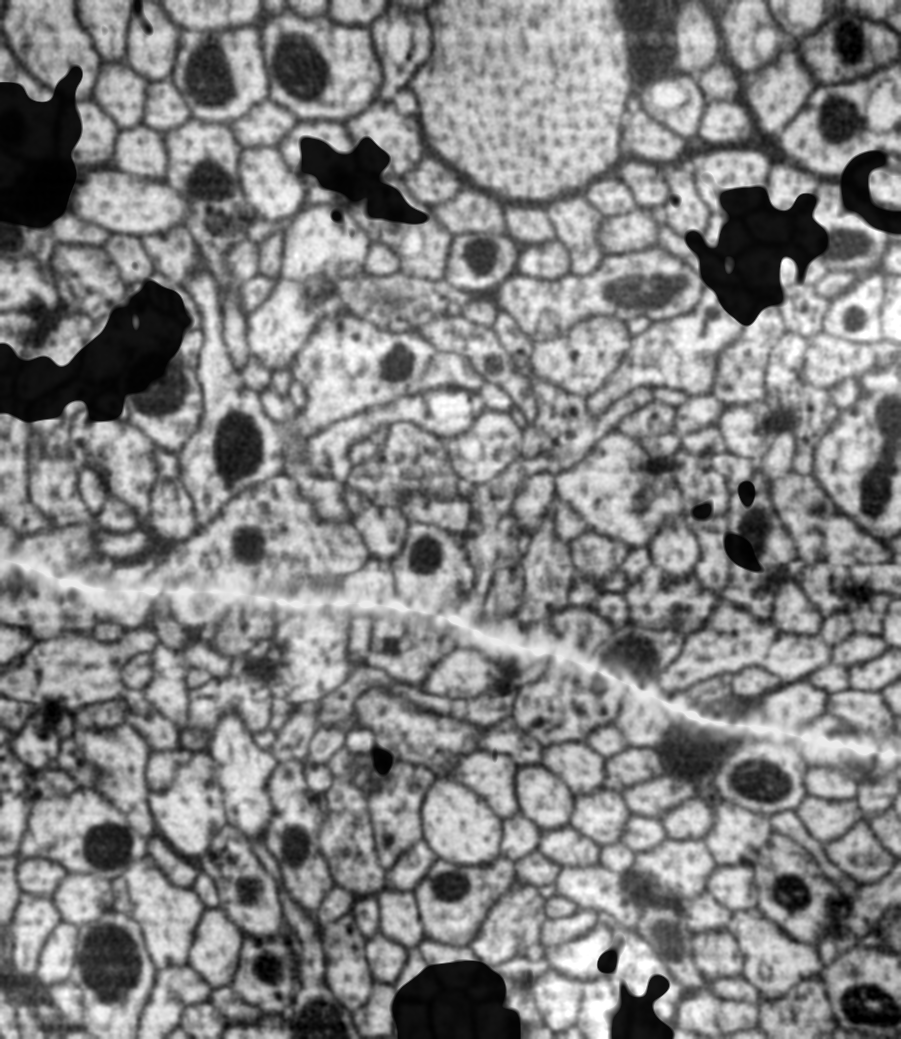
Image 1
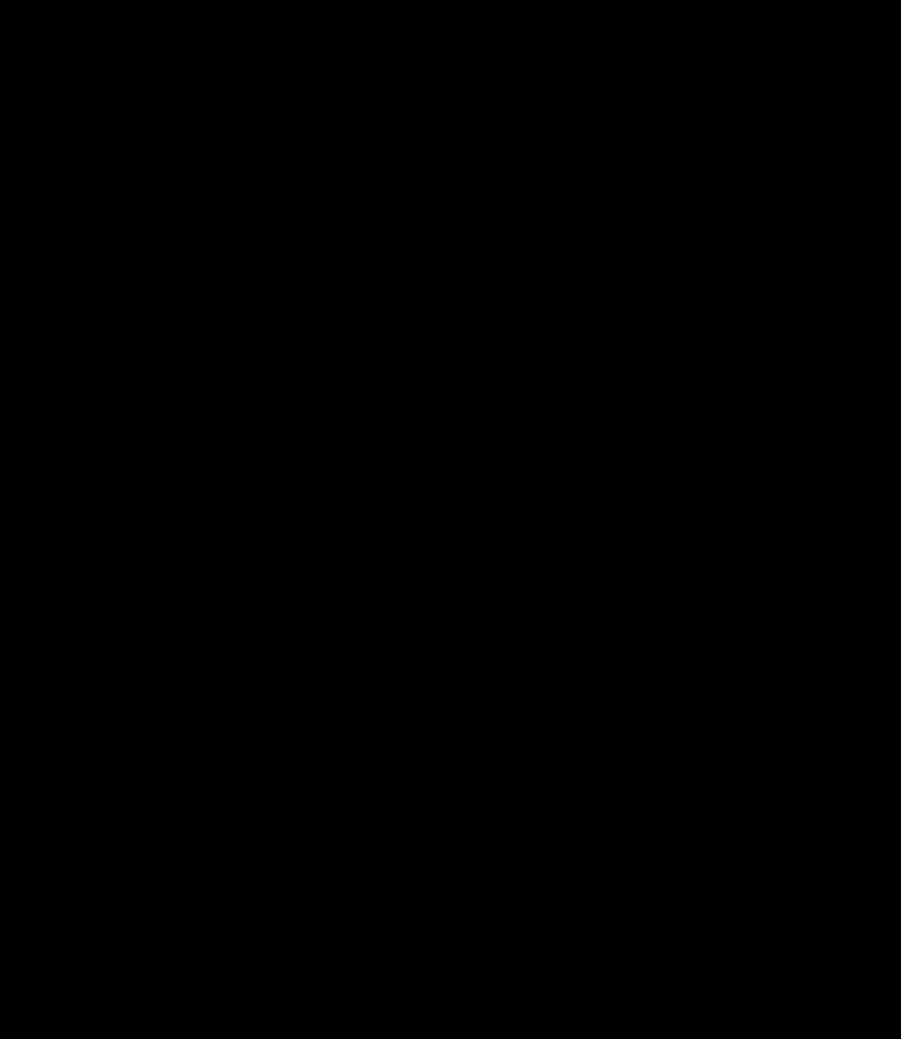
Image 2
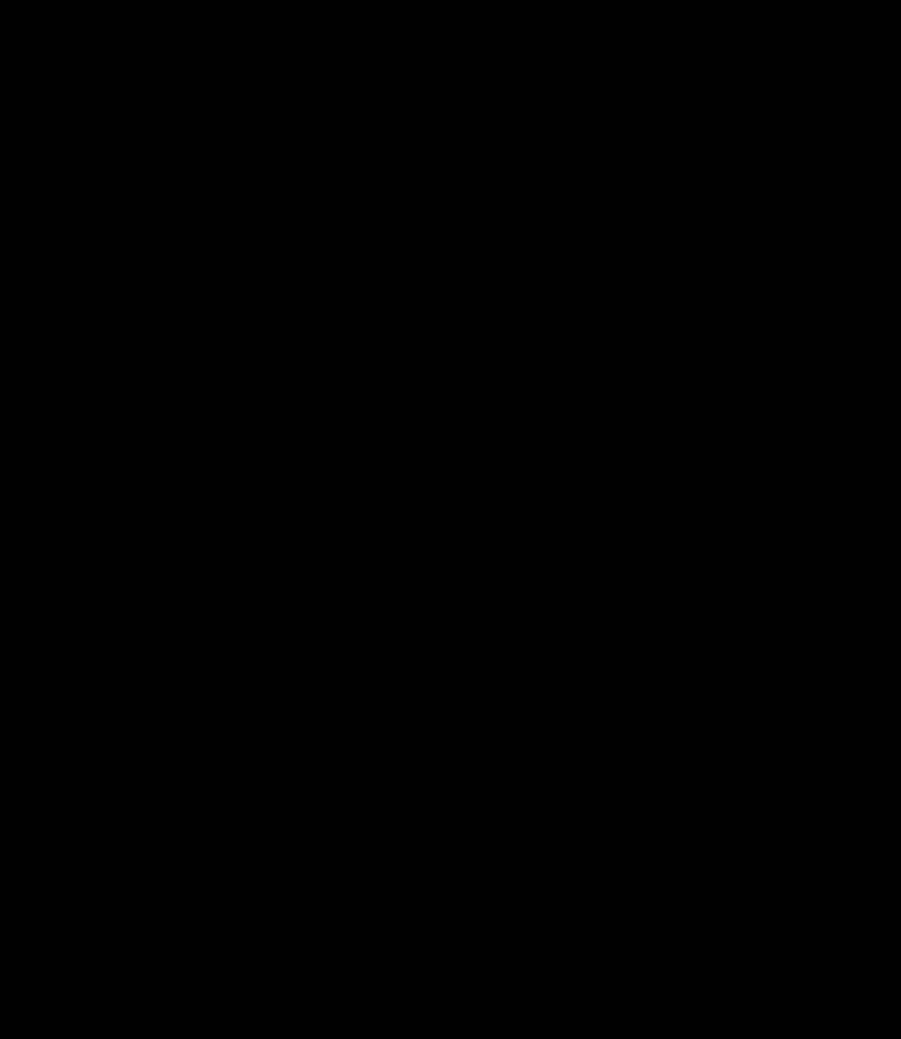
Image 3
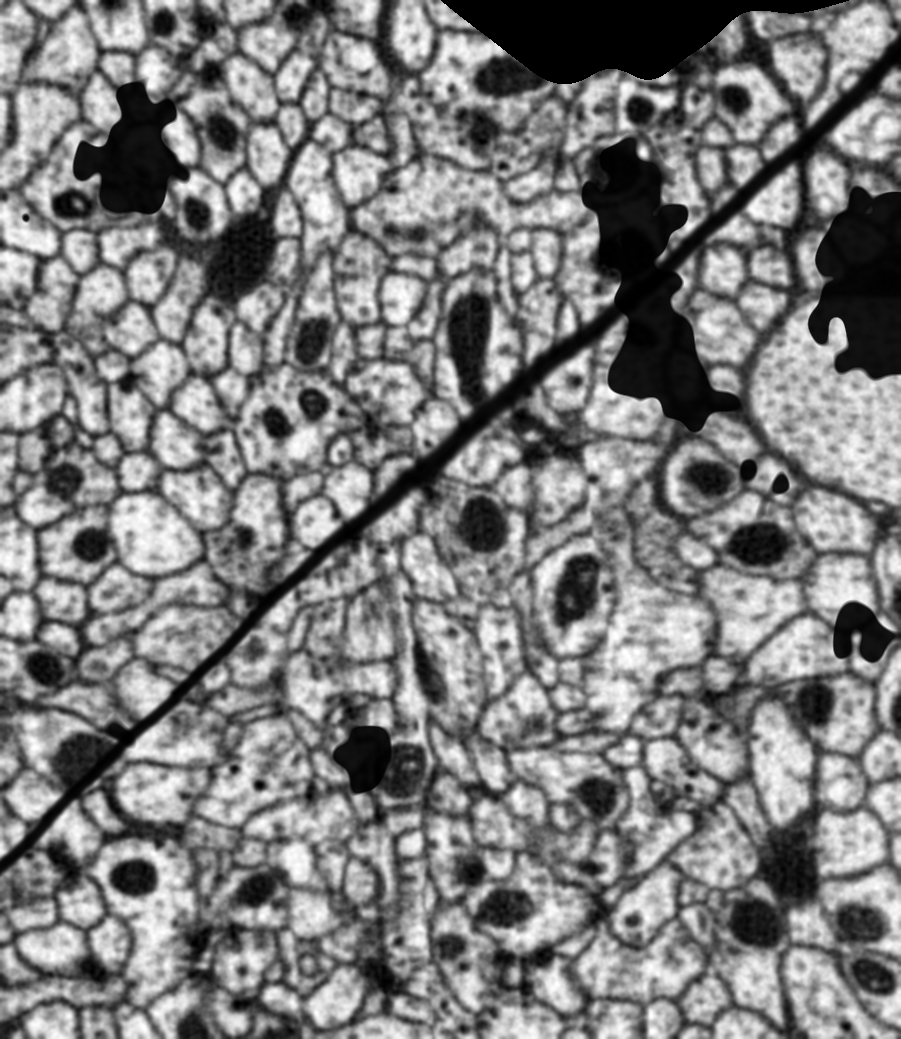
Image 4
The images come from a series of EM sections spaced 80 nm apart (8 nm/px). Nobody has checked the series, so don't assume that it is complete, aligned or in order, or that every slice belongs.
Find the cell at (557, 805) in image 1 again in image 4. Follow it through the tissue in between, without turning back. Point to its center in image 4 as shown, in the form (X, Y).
(175, 445)

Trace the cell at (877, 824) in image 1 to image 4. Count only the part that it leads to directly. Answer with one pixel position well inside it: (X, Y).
(118, 68)

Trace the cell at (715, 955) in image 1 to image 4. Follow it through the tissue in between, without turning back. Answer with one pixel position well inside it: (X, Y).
(11, 274)

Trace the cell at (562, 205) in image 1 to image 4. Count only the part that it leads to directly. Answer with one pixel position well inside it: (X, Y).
(712, 327)

